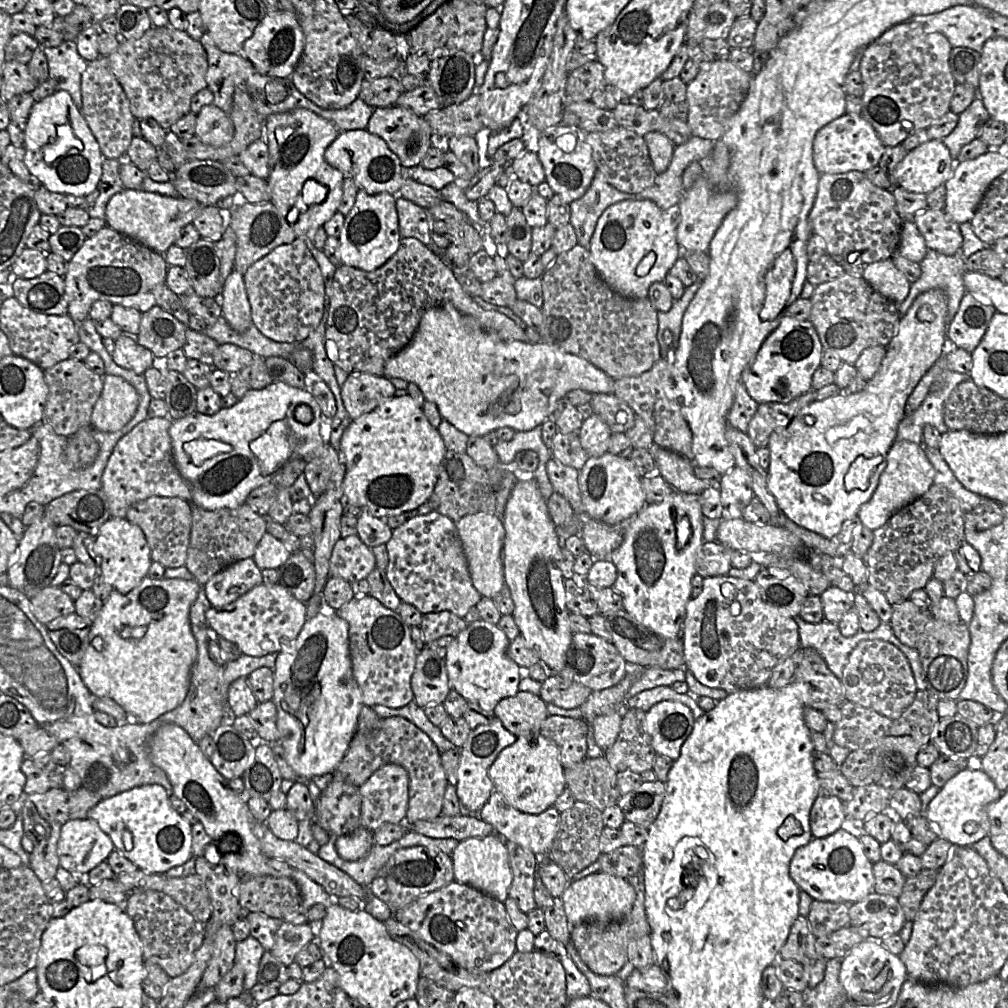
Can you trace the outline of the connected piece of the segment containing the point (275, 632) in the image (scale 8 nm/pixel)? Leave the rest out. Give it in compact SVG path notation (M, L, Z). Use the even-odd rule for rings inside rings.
M262 583L227 605L212 606L206 612L206 619L212 639L223 637L235 643L242 654L261 657L279 653L297 638L307 620L306 603L297 600L278 583Z

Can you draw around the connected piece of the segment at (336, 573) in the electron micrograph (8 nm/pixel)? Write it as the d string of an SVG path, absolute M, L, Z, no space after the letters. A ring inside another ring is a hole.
M358 535L340 538L329 560L329 577L339 577L350 583L366 579L376 568L372 549Z

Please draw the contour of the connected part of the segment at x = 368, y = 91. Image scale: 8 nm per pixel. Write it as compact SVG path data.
M394 77L364 79L359 98L373 108L389 107L396 104L402 92L400 82Z

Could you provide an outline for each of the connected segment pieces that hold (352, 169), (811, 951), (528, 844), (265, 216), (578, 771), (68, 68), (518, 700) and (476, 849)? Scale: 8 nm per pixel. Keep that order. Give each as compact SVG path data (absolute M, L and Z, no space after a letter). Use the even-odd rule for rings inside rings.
M366 129L341 131L326 149L324 158L330 166L339 170L344 178L352 178L358 189L364 190L369 195L387 192L397 196L406 180L402 176L399 158L382 138L369 133Z
M799 915L780 950L780 959L800 963L808 976L808 990L814 990L824 979L827 959L821 954L818 939L812 933L808 917Z
M493 790L479 811L479 817L491 824L494 830L504 835L508 841L514 842L524 849L529 849L539 857L548 856L558 830L560 812L551 806L540 814L524 813L512 807L500 792Z
M238 199L230 210L230 227L236 234L234 269L244 275L248 268L280 245L290 244L297 237L270 201L249 203Z
M605 756L586 757L573 767L564 769L566 787L576 801L585 802L601 812L617 804L621 793L617 784L617 772Z
M64 40L57 47L43 50L48 62L49 79L55 91L67 91L81 112L81 82L87 61L78 53L76 42Z
M520 690L515 696L500 700L493 714L510 733L525 736L530 742L537 740L542 723L549 715L546 703L538 695Z
M496 835L472 837L459 841L452 855L455 881L469 885L504 903L509 897L512 884L512 871L505 843Z

